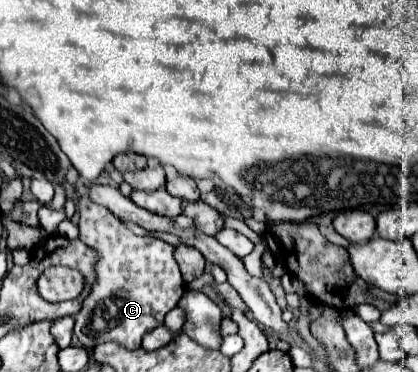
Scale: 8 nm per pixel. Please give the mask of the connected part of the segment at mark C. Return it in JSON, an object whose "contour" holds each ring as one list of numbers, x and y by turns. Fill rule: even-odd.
{"contour":[[87,196,79,202,79,214,79,238,99,252,99,280,85,298,83,308,75,314,75,336,87,350,103,342,137,350,143,334,161,326,165,314,177,306,185,292,185,282,173,258,173,246,159,238,135,236,111,210,91,202]]}

